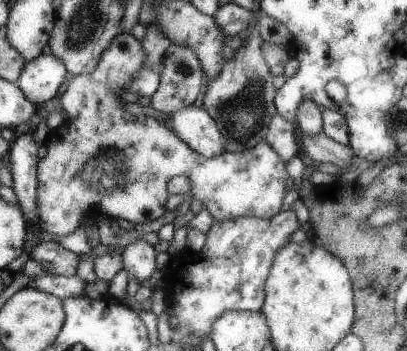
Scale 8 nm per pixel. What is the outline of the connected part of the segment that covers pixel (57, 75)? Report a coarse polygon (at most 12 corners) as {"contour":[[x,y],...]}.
{"contour":[[54,54],[26,63],[17,84],[39,107],[69,71]]}

